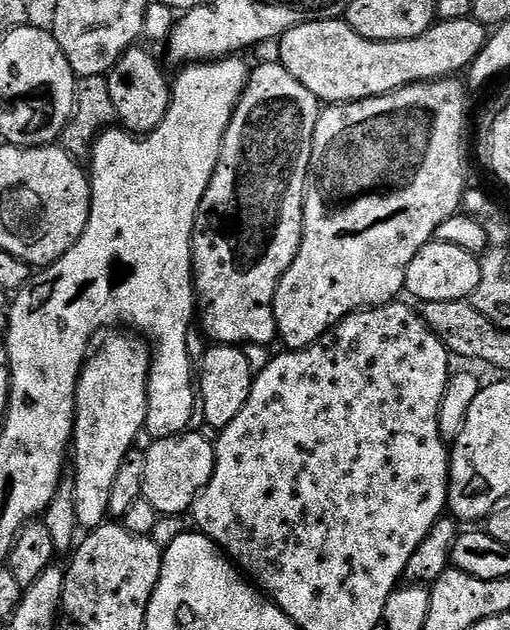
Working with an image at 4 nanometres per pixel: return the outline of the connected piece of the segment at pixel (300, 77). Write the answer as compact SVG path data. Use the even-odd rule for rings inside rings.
M470 17L466 20L437 21L422 36L414 36L414 40L398 40L397 42L375 42L366 40L350 28L347 21L331 18L317 22L303 22L290 28L278 39L280 65L302 84L302 88L310 88L314 96L324 104L339 104L342 102L361 102L367 98L377 98L400 90L403 86L412 86L415 82L437 82L439 78L451 78L467 71L472 61L482 52L488 42L489 31Z

